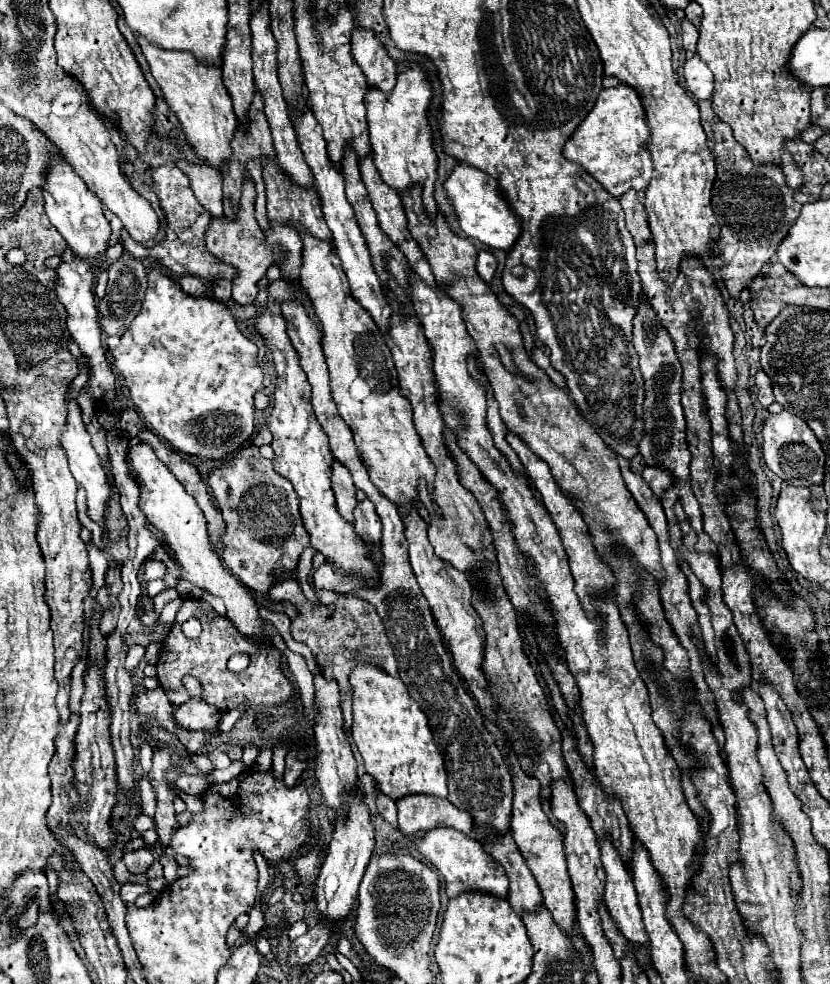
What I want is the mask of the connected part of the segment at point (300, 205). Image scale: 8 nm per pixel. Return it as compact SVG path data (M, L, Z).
M266 159L262 163L262 171L264 171L264 183L266 183L266 209L268 209L268 217L272 221L278 223L294 223L294 227L306 227L314 237L318 239L326 239L332 241L330 229L324 221L322 215L322 207L320 207L320 199L314 187L302 187L298 183L294 183L288 175L282 175L282 169L278 167L276 159Z

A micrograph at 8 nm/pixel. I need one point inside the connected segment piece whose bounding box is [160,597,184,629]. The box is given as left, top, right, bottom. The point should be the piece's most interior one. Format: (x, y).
(169, 612)

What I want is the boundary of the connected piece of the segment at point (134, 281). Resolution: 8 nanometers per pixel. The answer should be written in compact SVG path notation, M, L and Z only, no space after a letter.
M126 249L122 251L120 259L116 259L110 269L108 269L108 287L106 287L106 297L100 301L98 311L100 311L100 325L108 335L122 335L126 331L126 327L130 325L130 321L138 315L138 311L142 309L142 299L146 293L146 285L148 285L148 269L144 267L144 263L136 257L132 257Z

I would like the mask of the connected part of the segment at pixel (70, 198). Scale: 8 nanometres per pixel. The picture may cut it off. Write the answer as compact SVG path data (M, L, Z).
M50 159L46 167L46 183L42 187L44 207L50 223L58 229L58 233L66 239L68 247L84 259L98 259L108 249L110 239L110 225L104 217L100 199L88 189L82 177L74 173L74 169L64 159Z

